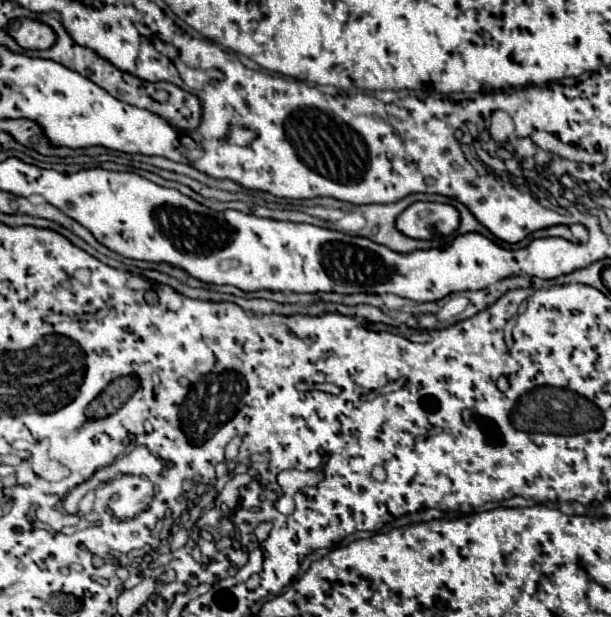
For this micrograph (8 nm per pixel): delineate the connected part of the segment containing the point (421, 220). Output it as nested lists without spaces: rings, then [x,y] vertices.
[[[416,202],[408,206],[398,218],[396,228],[410,238],[430,240],[434,236],[448,236],[458,228],[458,210],[440,202]]]

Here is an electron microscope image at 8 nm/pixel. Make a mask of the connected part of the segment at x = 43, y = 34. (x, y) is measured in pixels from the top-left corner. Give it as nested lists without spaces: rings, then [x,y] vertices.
[[[20,18],[20,20],[12,20],[6,26],[8,34],[16,40],[16,44],[24,50],[46,50],[54,44],[56,36],[52,32],[50,26],[32,20],[32,18]]]

